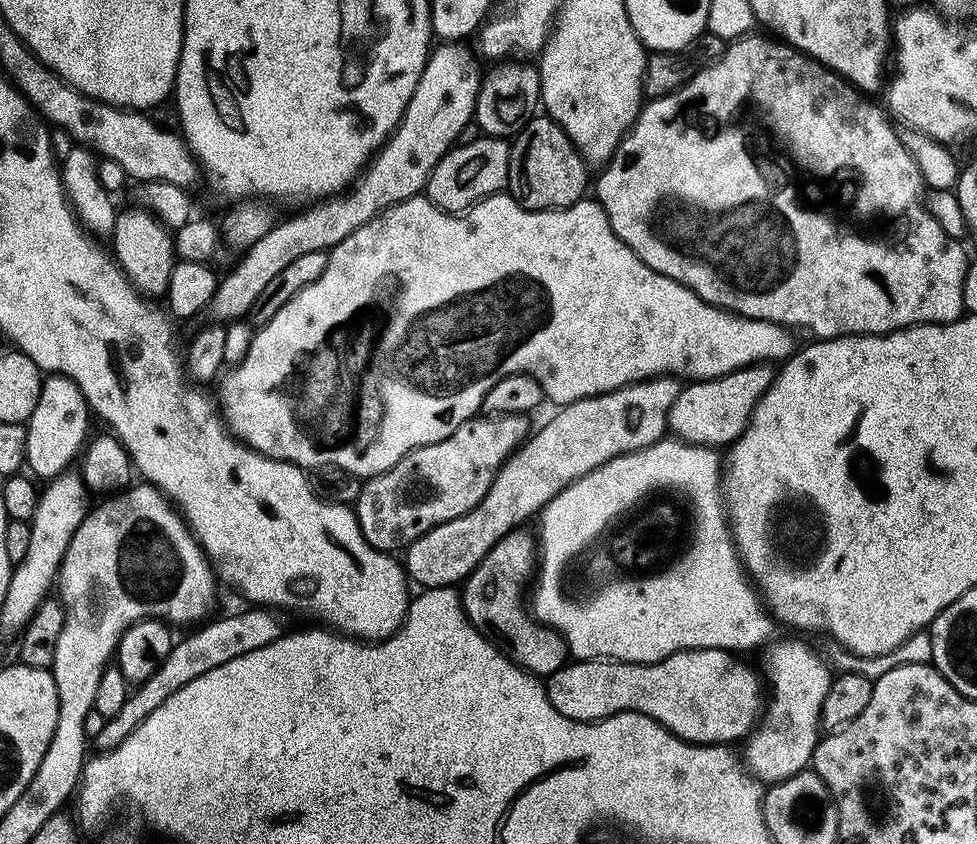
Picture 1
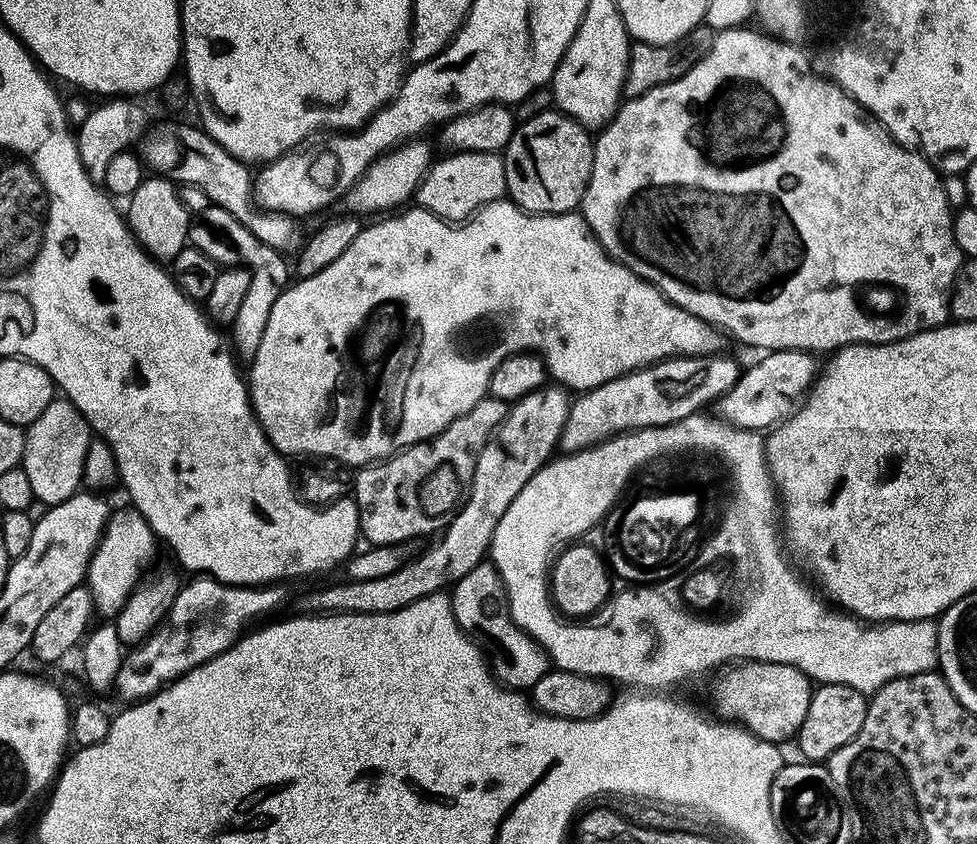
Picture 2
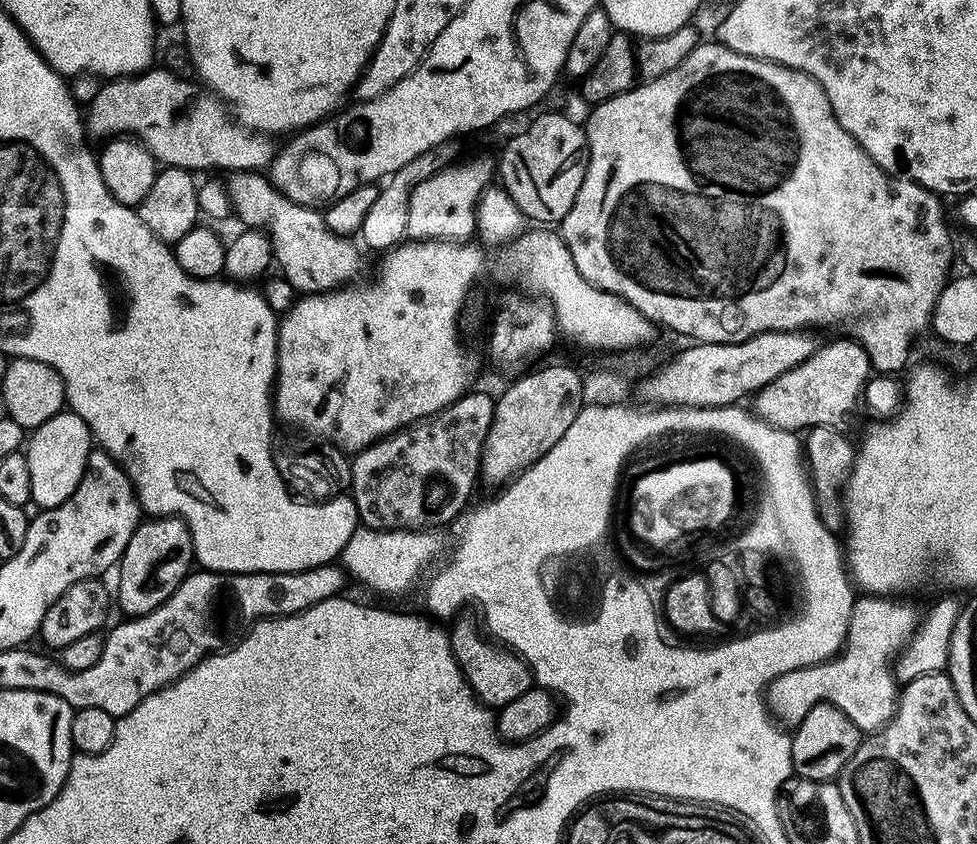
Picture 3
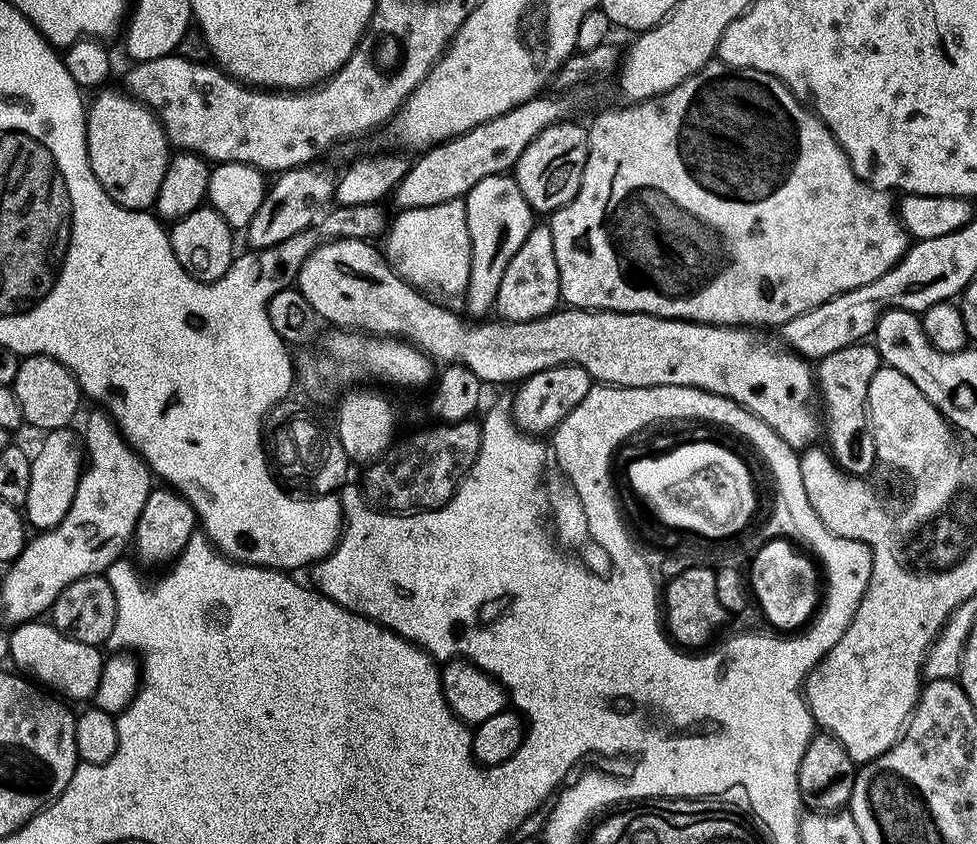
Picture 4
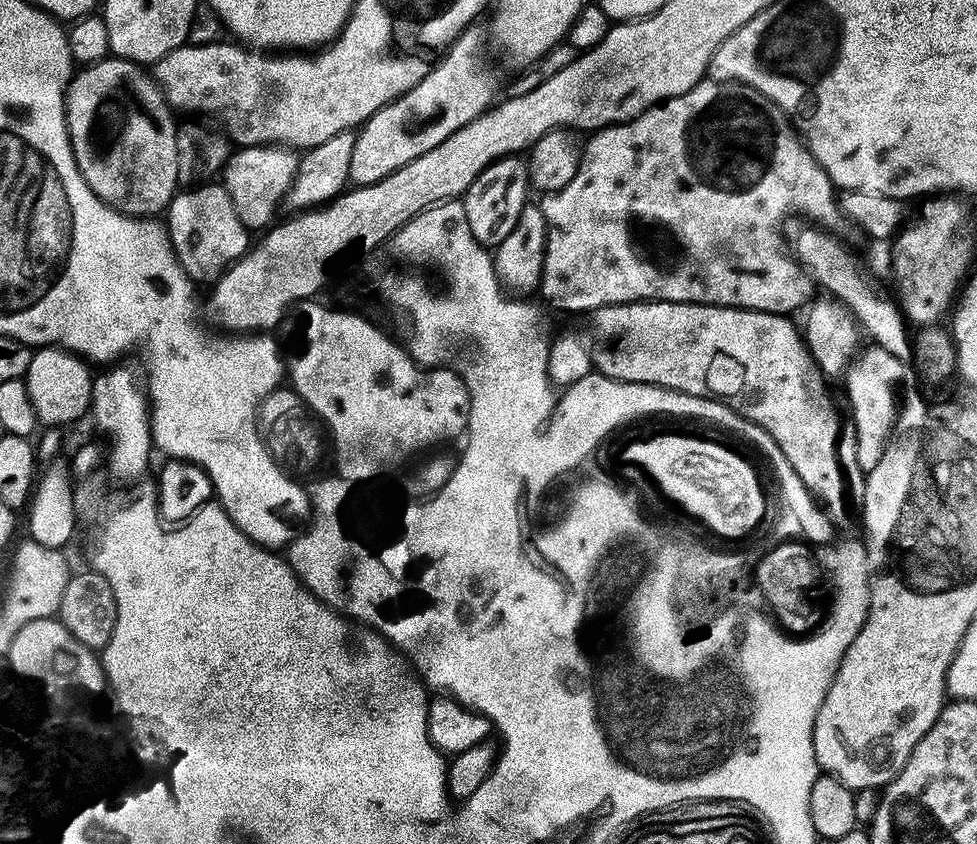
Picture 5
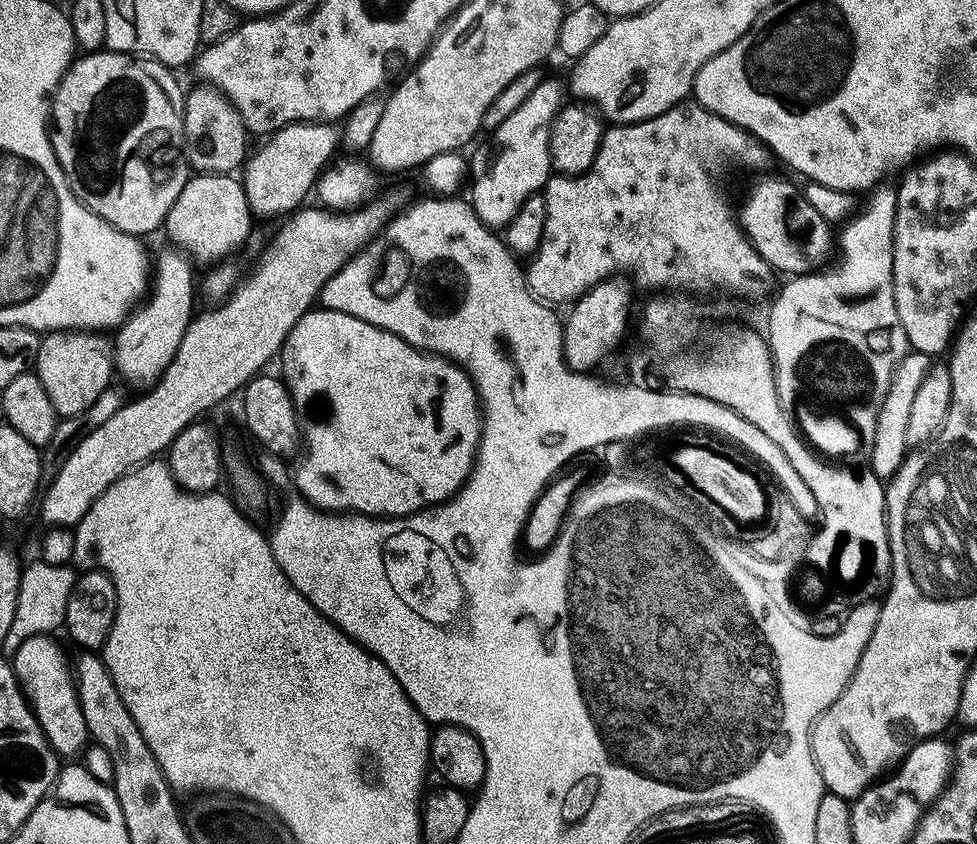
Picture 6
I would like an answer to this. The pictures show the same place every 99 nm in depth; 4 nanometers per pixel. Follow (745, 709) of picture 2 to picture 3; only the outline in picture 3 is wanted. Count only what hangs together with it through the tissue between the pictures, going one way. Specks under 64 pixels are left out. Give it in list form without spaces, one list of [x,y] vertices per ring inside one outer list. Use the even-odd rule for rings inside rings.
[[[861,595],[852,606],[854,626],[848,630],[844,647],[831,660],[790,670],[768,685],[766,699],[771,715],[785,725],[795,726],[814,706],[833,704],[859,726],[861,733],[871,734],[884,727],[896,712],[899,699],[900,688],[890,670],[892,660],[918,625],[915,610],[900,600],[894,596]]]

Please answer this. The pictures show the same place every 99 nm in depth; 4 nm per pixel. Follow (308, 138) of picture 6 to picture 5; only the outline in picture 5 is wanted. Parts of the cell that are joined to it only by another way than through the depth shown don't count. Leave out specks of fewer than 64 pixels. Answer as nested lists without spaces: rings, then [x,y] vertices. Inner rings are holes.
[[[260,145],[258,147],[240,148],[233,151],[228,158],[220,178],[227,190],[235,214],[244,228],[250,232],[263,231],[273,223],[273,216],[292,188],[293,178],[299,168],[299,155],[283,145]]]

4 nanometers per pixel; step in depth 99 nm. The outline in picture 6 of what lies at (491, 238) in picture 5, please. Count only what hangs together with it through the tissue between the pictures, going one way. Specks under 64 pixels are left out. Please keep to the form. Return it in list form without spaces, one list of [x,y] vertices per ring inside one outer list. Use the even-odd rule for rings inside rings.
[[[552,76],[545,77],[544,81],[538,84],[537,89],[530,94],[530,97],[526,98],[522,105],[518,106],[518,109],[506,118],[505,122],[491,131],[490,140],[475,150],[472,160],[470,156],[468,170],[471,180],[472,178],[474,180],[470,203],[480,220],[489,228],[493,230],[503,229],[513,220],[518,212],[518,207],[525,198],[533,195],[534,182],[544,184],[551,177],[552,157],[550,156],[549,134],[552,130],[553,118],[565,105],[564,92],[566,96],[566,88],[562,80],[558,81]]]

